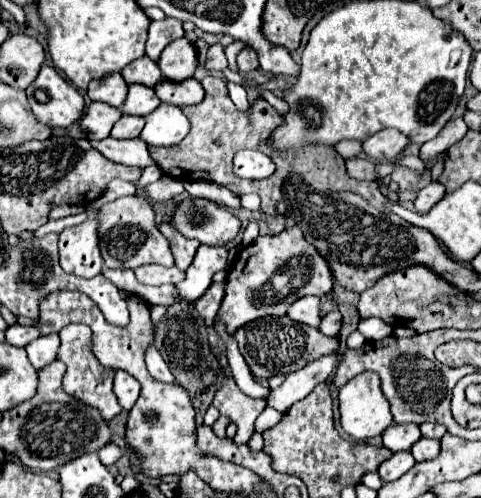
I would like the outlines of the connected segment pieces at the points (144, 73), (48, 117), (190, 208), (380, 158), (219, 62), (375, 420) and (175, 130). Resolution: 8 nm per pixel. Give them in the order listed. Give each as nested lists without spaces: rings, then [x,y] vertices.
[[[142,56],[128,64],[122,70],[122,76],[126,74],[126,84],[144,84],[154,88],[162,80],[162,72],[156,62],[152,62],[148,56]]]
[[[48,64],[42,66],[38,78],[26,88],[26,96],[36,120],[50,128],[68,128],[84,114],[82,94]]]
[[[186,198],[186,200],[182,200],[182,204],[172,214],[172,224],[186,238],[196,238],[198,242],[208,244],[208,246],[224,246],[224,244],[232,242],[238,236],[240,226],[242,226],[240,220],[234,214],[230,214],[230,210],[220,208],[218,204],[202,200],[202,198]]]
[[[380,130],[372,138],[364,140],[364,154],[376,162],[394,162],[402,156],[410,138],[398,130]]]
[[[222,44],[210,46],[208,56],[206,56],[204,70],[210,70],[210,72],[222,72],[222,70],[226,70],[226,68],[228,68],[228,60],[226,60],[226,54],[224,54],[224,46],[222,46]]]
[[[364,372],[348,380],[340,388],[340,422],[342,428],[354,438],[354,440],[368,440],[378,434],[382,434],[392,424],[392,414],[388,400],[384,398],[384,392],[380,390],[380,376],[372,372]]]
[[[160,104],[146,116],[146,126],[140,134],[150,146],[172,146],[182,142],[190,130],[190,122],[184,112],[172,104]]]

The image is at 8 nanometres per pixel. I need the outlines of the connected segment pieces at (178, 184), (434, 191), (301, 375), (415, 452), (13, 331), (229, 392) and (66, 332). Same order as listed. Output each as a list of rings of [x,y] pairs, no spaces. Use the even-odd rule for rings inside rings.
[[[164,176],[158,181],[146,186],[146,196],[157,202],[165,202],[185,191],[183,181],[171,176]]]
[[[432,182],[428,186],[424,186],[420,192],[418,192],[418,198],[414,200],[414,206],[416,206],[416,212],[418,214],[426,214],[436,202],[440,202],[444,198],[446,190],[440,182]]]
[[[332,354],[332,356],[326,356],[324,360],[318,358],[316,362],[310,362],[308,366],[304,366],[294,374],[288,374],[286,380],[276,390],[270,392],[268,404],[278,412],[286,412],[294,402],[298,402],[300,398],[306,398],[308,392],[314,390],[314,386],[326,382],[326,378],[332,374],[336,366],[338,366],[338,360],[336,360],[336,354]]]
[[[420,438],[414,446],[412,446],[412,456],[416,458],[416,462],[426,462],[426,460],[434,460],[436,454],[440,454],[440,440],[430,440],[430,438]]]
[[[14,324],[6,330],[6,342],[12,344],[12,346],[28,346],[32,340],[36,340],[40,336],[40,330],[36,326],[20,326],[20,324]]]
[[[224,376],[214,396],[214,406],[220,410],[222,416],[228,416],[238,426],[234,442],[242,446],[248,444],[250,436],[254,434],[254,422],[258,414],[266,408],[266,400],[248,398],[246,394],[242,394],[242,390],[236,386],[234,380]]]
[[[68,324],[66,328],[60,330],[60,350],[58,350],[58,360],[62,360],[66,364],[66,374],[62,380],[62,390],[66,394],[72,394],[76,400],[84,402],[86,406],[92,406],[96,410],[100,410],[102,418],[106,422],[110,422],[114,416],[118,416],[122,412],[122,406],[118,406],[118,398],[112,392],[112,378],[114,378],[114,370],[112,368],[104,368],[96,356],[92,354],[92,332],[88,330],[88,326],[84,324]]]

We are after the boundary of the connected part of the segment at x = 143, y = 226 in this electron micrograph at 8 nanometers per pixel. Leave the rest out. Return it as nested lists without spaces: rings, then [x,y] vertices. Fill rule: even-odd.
[[[124,196],[100,208],[100,250],[108,268],[138,268],[144,264],[172,266],[174,258],[168,240],[154,222],[154,210],[140,196]]]

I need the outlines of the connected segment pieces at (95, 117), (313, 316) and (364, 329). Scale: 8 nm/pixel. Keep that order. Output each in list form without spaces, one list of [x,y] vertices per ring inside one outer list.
[[[92,102],[86,108],[80,126],[88,132],[88,140],[102,140],[110,136],[110,130],[120,120],[120,114],[122,112],[114,106],[108,106],[104,102]]]
[[[304,296],[304,298],[296,300],[288,308],[288,318],[292,318],[294,322],[308,324],[308,326],[318,326],[320,318],[322,318],[320,298],[318,296]]]
[[[380,318],[360,320],[358,330],[366,336],[366,340],[382,340],[382,338],[392,336],[392,326],[388,326],[388,324],[382,322]]]

